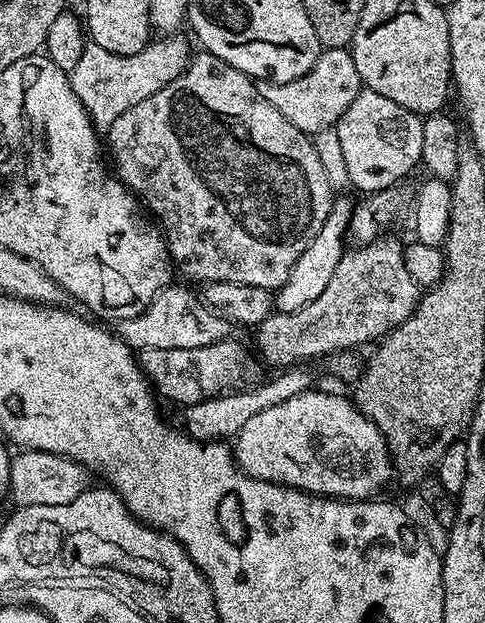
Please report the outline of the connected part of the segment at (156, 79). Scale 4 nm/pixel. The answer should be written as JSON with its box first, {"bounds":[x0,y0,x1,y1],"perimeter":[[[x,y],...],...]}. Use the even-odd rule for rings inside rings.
{"bounds":[68,34,192,133],"perimeter":[[[166,34],[147,44],[140,54],[112,54],[92,42],[87,43],[86,48],[80,54],[80,62],[68,74],[70,85],[80,98],[86,113],[90,115],[90,121],[94,123],[95,132],[105,133],[136,102],[144,102],[144,98],[152,98],[156,90],[164,90],[168,82],[172,82],[190,64],[192,49],[191,41],[185,40],[182,34]]]}

